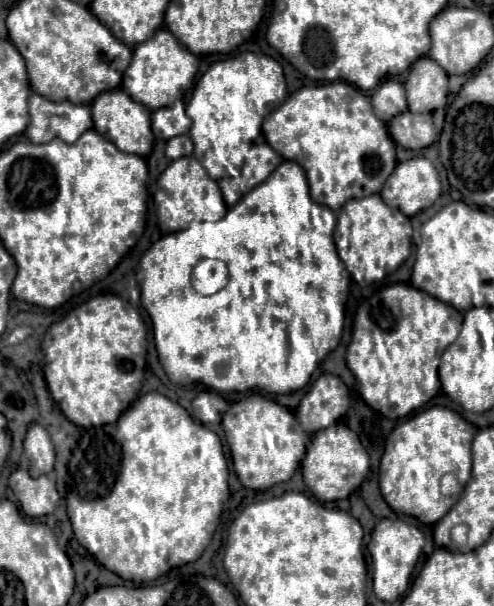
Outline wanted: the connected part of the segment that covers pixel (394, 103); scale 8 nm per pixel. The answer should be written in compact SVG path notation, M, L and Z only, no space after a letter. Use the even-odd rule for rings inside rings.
M397 80L383 82L377 88L377 92L373 94L371 102L373 102L373 110L375 110L377 118L381 118L383 122L389 122L391 118L395 118L397 114L401 114L401 112L407 110L405 88Z

